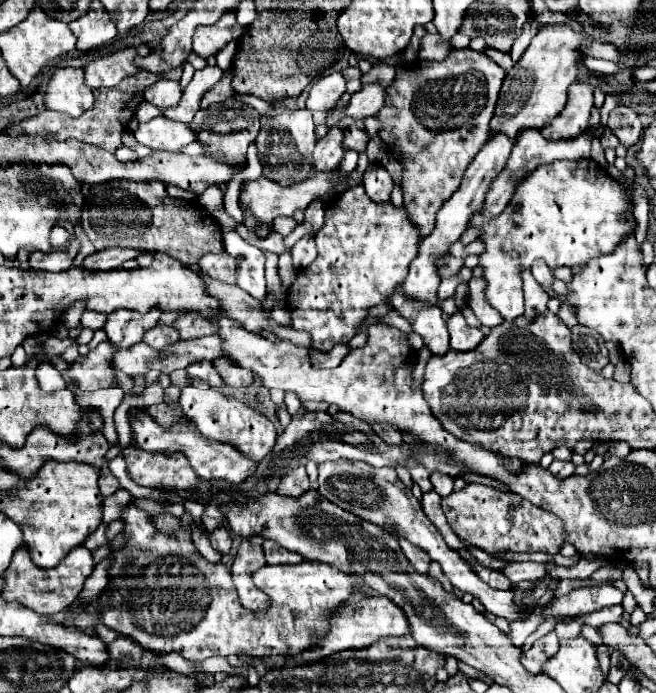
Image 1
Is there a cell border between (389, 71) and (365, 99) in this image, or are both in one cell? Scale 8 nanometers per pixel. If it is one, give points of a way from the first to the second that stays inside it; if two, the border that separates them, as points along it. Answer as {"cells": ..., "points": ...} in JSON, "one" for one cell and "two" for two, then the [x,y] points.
{"cells":"two","points":[[363,85],[379,81],[381,81],[381,83],[385,85],[390,84]]}

